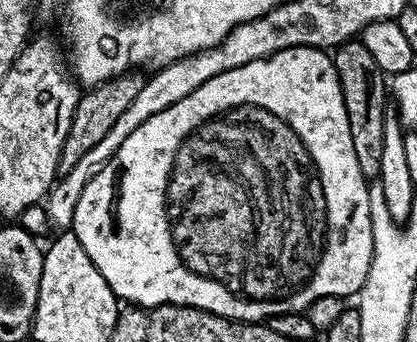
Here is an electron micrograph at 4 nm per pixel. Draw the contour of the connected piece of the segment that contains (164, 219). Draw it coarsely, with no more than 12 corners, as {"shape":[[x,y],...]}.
{"shape":[[332,58],[143,121],[71,230],[118,300],[243,323],[367,281]]}

